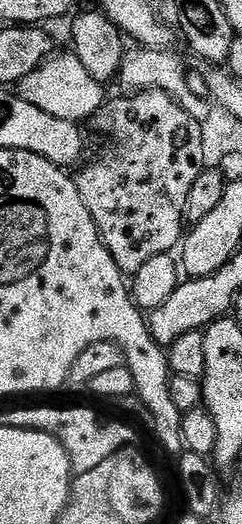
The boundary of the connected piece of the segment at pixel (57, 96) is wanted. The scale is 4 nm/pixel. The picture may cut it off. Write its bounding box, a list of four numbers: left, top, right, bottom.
[19,54,106,124]

